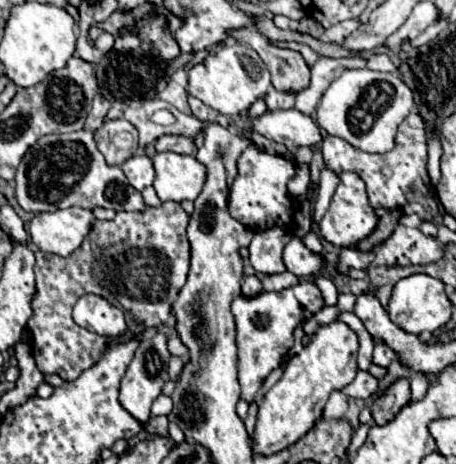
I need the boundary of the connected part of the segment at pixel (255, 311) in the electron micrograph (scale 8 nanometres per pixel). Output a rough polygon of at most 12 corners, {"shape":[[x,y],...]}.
{"shape":[[311,279],[237,297],[241,397],[253,401],[325,305]]}

